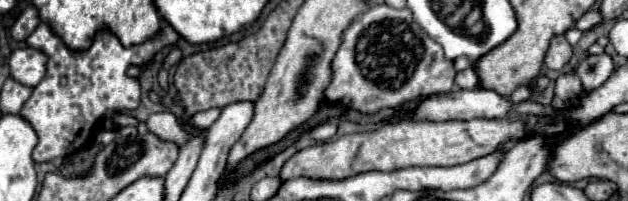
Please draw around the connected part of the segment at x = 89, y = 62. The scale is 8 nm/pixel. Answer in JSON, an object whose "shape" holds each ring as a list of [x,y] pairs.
{"shape":[[[39,23],[37,29],[27,37],[27,47],[39,49],[47,55],[47,73],[43,81],[33,87],[31,97],[21,109],[21,117],[35,129],[39,143],[35,145],[31,157],[35,163],[45,163],[55,157],[69,157],[81,151],[93,133],[93,127],[99,119],[107,117],[111,111],[137,109],[141,87],[137,79],[127,77],[129,65],[143,65],[157,51],[175,43],[179,35],[163,23],[163,29],[157,37],[125,49],[115,35],[109,31],[97,33],[91,49],[75,53],[69,51],[61,39],[51,31],[47,23]]]}

